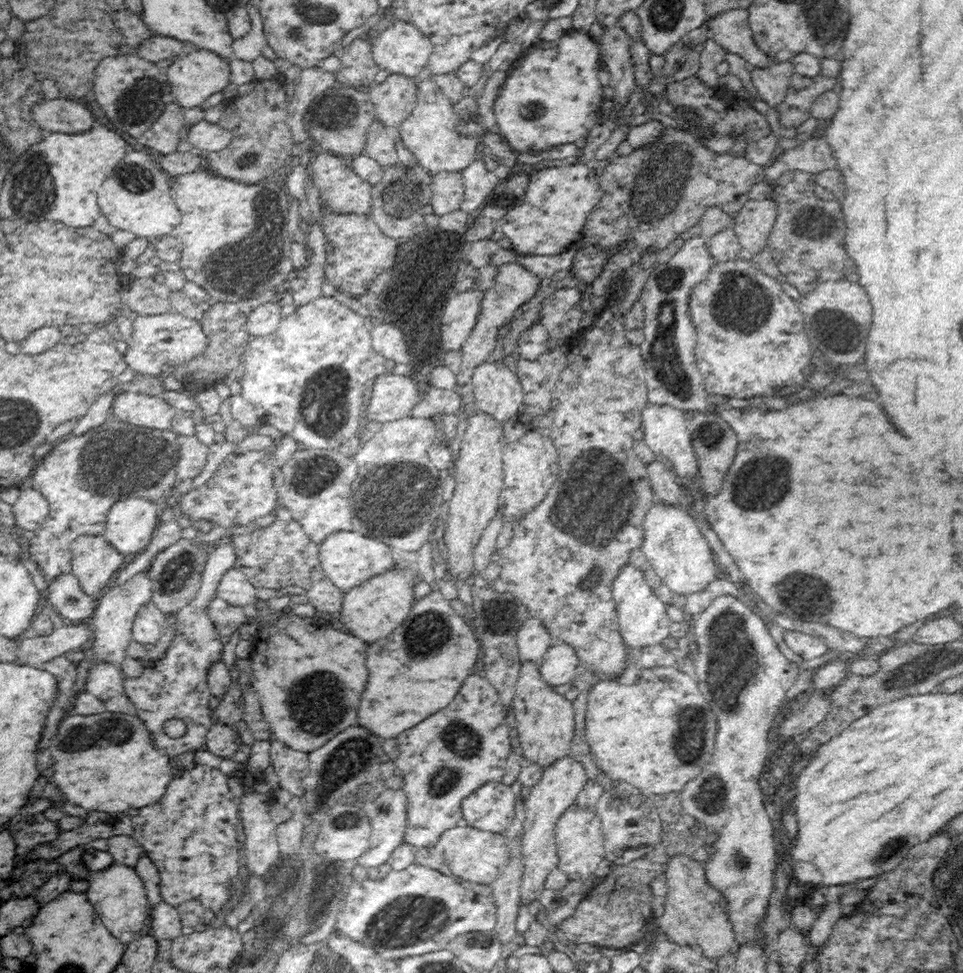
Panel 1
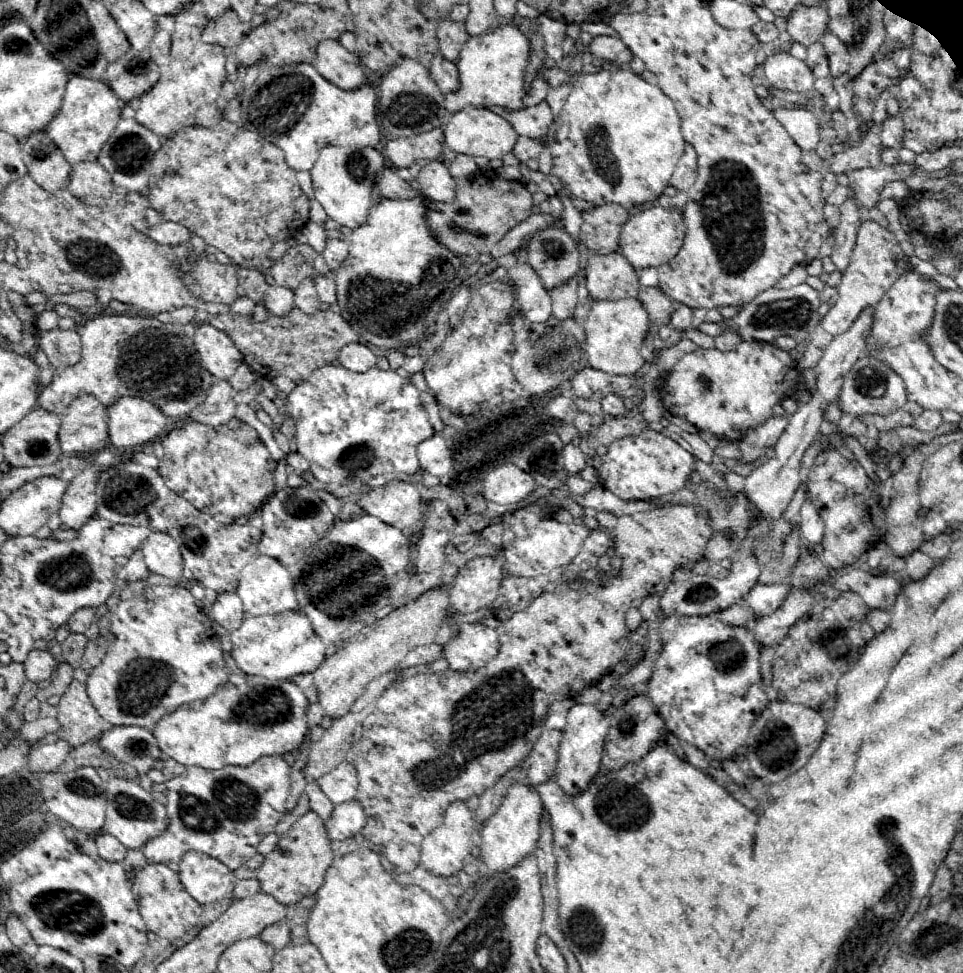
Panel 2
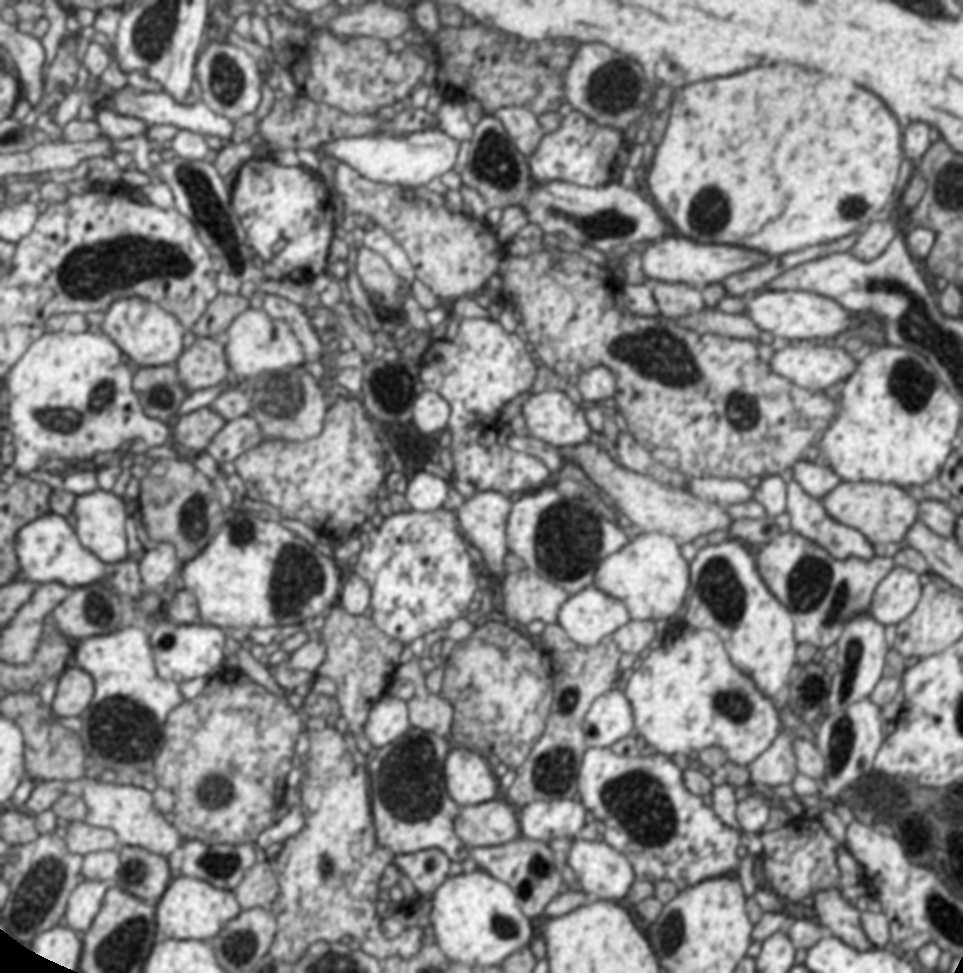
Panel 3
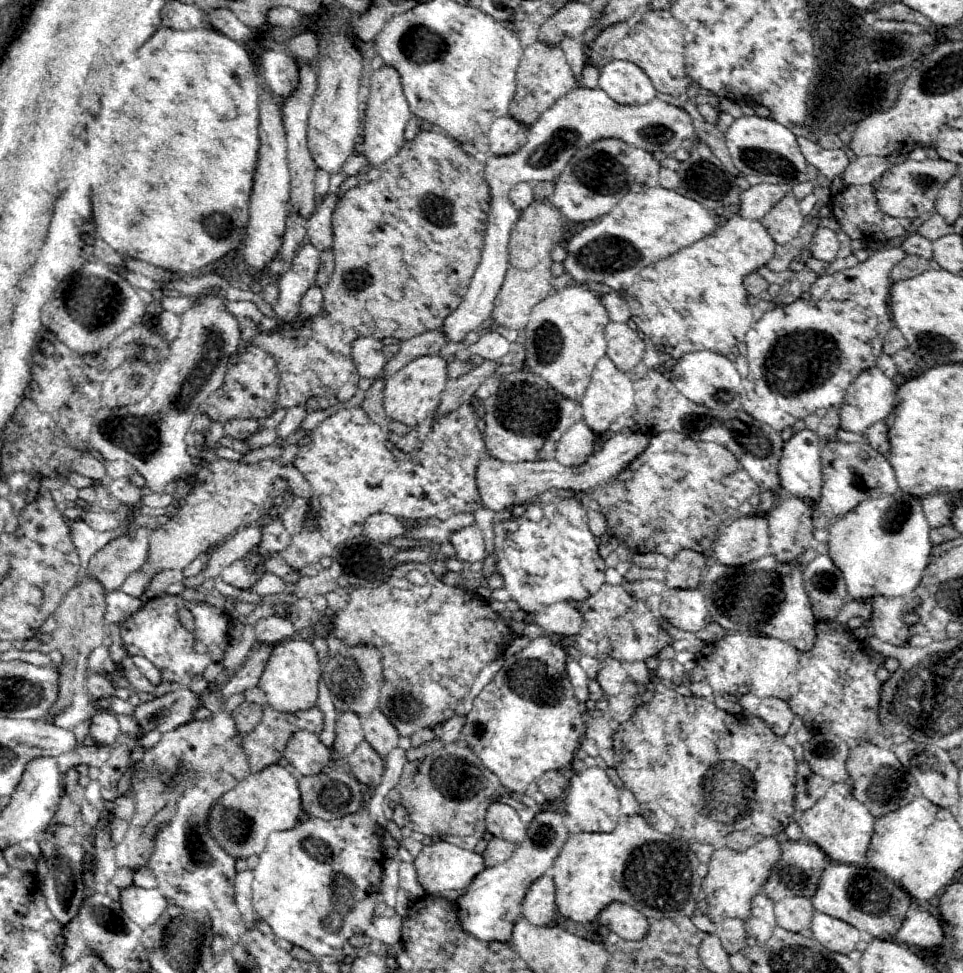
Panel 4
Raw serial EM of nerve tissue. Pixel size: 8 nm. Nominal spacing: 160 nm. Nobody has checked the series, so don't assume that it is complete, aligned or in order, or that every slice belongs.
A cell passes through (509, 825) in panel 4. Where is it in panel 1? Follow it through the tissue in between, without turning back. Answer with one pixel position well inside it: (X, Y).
(209, 136)

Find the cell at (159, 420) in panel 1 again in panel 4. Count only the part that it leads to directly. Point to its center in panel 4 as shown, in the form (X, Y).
(685, 609)

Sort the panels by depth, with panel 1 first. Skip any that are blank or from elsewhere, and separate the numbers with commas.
1, 2, 3, 4

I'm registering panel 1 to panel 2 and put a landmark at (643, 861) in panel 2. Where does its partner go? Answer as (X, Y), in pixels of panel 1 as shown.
(805, 508)

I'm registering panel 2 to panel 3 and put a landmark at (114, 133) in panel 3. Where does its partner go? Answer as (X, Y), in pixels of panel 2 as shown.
(863, 252)

